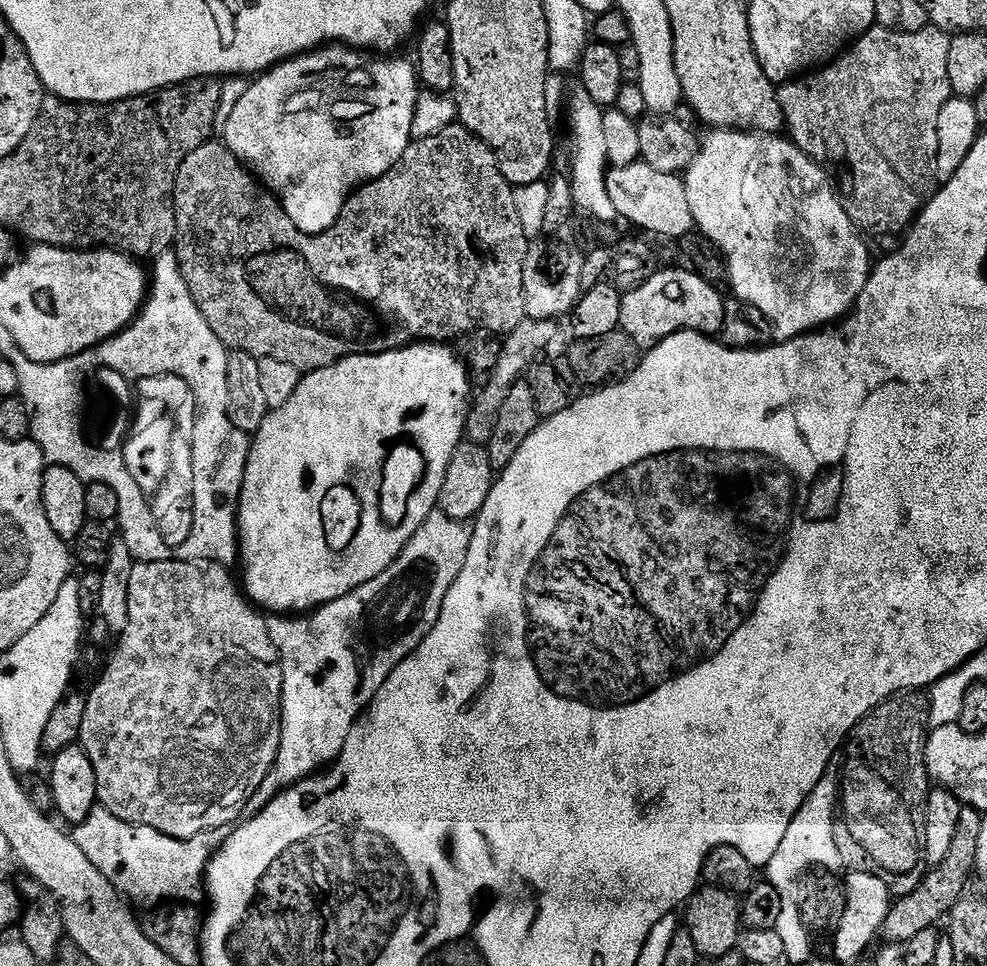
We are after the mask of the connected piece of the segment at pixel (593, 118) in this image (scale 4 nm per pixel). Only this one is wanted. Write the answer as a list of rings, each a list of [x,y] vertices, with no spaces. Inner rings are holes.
[[[579,86],[573,87],[572,97],[568,100],[568,124],[572,127],[572,184],[573,202],[581,212],[589,212],[596,220],[617,219],[614,202],[610,199],[610,190],[606,190],[610,165],[606,154],[606,142],[602,130],[602,118],[605,109],[599,108],[586,94],[586,90]]]

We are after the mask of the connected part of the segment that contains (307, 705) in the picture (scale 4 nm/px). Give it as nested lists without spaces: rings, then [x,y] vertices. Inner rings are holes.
[[[439,510],[432,512],[418,534],[410,538],[398,559],[378,577],[307,614],[276,614],[271,617],[268,633],[280,653],[284,679],[280,745],[278,758],[274,758],[274,766],[270,766],[270,774],[266,774],[262,786],[258,786],[252,795],[252,804],[257,809],[266,807],[279,792],[317,775],[340,757],[342,746],[346,746],[346,738],[350,738],[350,730],[359,720],[360,713],[371,704],[378,690],[382,690],[386,678],[390,678],[392,671],[422,643],[428,631],[438,622],[446,594],[466,564],[472,530],[471,523],[450,518]],[[299,628],[304,628],[304,636],[296,632]]]

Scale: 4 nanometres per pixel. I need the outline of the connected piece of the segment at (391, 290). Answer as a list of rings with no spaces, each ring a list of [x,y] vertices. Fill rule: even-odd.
[[[457,122],[446,126],[439,134],[430,138],[413,139],[398,158],[398,162],[382,178],[372,180],[357,188],[342,206],[338,222],[317,236],[306,234],[290,222],[286,210],[279,200],[241,164],[223,142],[209,142],[198,146],[194,154],[182,162],[174,190],[176,207],[176,261],[182,274],[214,334],[224,347],[232,352],[245,352],[257,358],[278,358],[278,362],[290,362],[301,374],[317,372],[331,364],[345,360],[347,356],[367,356],[373,352],[393,352],[396,348],[407,348],[409,344],[421,342],[452,342],[469,332],[485,334],[507,334],[515,330],[526,318],[523,284],[526,275],[524,259],[528,256],[530,242],[518,222],[518,206],[514,206],[516,193],[513,185],[502,174],[490,146]]]

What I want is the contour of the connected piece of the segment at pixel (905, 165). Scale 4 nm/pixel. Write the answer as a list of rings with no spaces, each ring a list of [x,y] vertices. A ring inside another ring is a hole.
[[[873,26],[851,47],[841,52],[835,60],[823,65],[811,74],[801,75],[799,78],[793,78],[779,85],[780,105],[782,106],[784,128],[787,135],[797,148],[802,149],[817,164],[821,166],[833,164],[840,171],[838,192],[842,197],[846,214],[850,218],[850,222],[854,222],[856,229],[869,237],[871,237],[870,235],[892,236],[895,232],[900,231],[903,233],[938,191],[938,177],[936,175],[938,170],[938,114],[942,114],[942,106],[946,106],[946,102],[953,99],[950,73],[946,70],[946,57],[948,55],[950,55],[949,33],[935,26],[923,28],[914,34],[902,34],[894,30]]]

